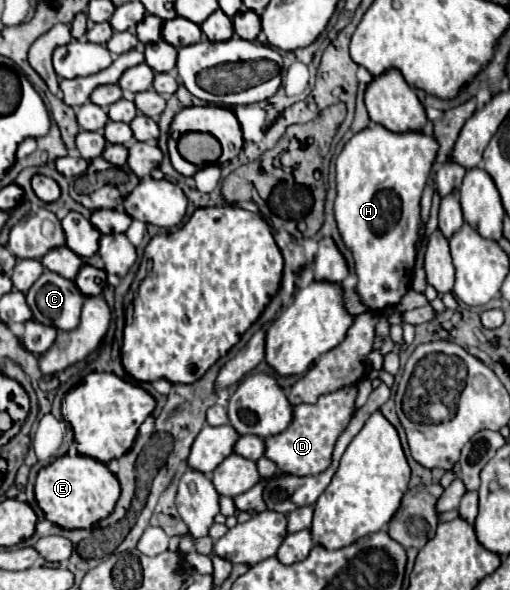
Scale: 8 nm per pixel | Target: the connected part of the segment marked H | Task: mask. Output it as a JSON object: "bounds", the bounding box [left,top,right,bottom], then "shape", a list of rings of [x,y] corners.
{"bounds":[333,123,437,313],"shape":[[[371,123],[369,129],[353,135],[337,157],[337,197],[333,217],[343,243],[353,253],[357,273],[357,295],[363,305],[375,313],[395,307],[411,287],[415,265],[415,243],[421,229],[421,193],[427,183],[431,165],[437,155],[437,141],[425,133],[391,133],[385,127]]]}

